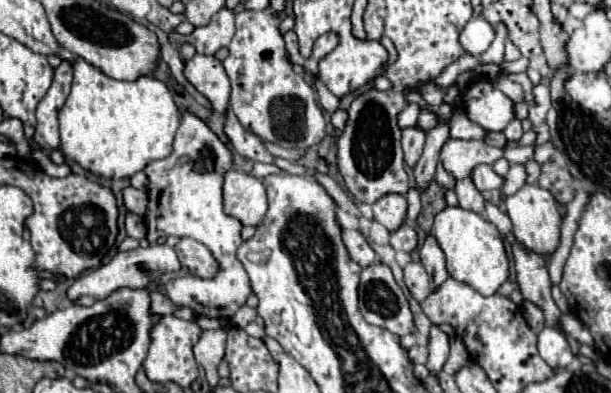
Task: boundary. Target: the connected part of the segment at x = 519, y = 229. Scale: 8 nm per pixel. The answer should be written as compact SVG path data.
M526 184L514 196L508 196L504 202L512 220L512 234L518 240L518 244L534 254L540 254L546 262L550 262L552 254L560 244L560 212L556 208L554 196L536 184Z

